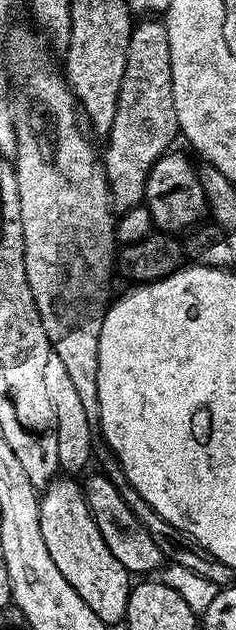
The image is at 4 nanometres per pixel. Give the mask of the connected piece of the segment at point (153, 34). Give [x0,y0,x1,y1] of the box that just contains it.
[102,18,180,214]

